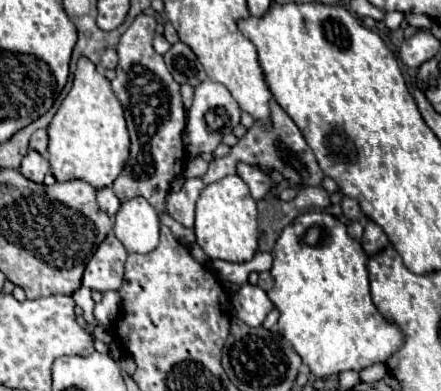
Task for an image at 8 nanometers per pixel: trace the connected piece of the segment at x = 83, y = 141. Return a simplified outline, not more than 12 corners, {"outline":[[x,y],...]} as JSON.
{"outline":[[78,61],[48,125],[56,181],[100,189],[130,153],[110,81]]}

